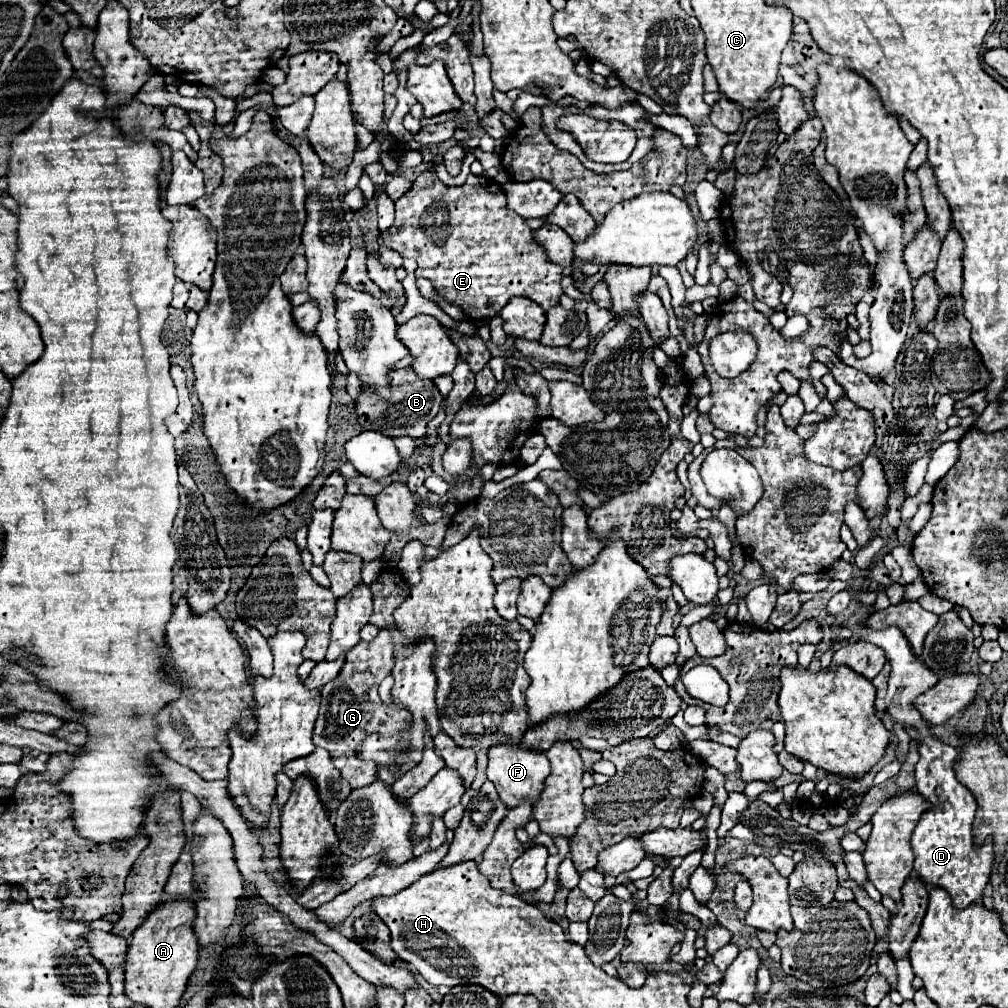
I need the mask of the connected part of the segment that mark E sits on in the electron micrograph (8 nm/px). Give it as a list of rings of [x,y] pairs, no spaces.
[[[424,171],[414,181],[412,189],[396,201],[396,221],[388,231],[382,231],[382,239],[402,257],[416,259],[416,275],[430,279],[442,297],[462,307],[464,315],[474,321],[498,315],[500,309],[516,295],[528,297],[548,311],[558,305],[564,293],[560,287],[562,267],[546,257],[544,249],[536,243],[532,229],[526,225],[526,219],[508,209],[504,191],[494,181],[478,187],[470,187],[466,183],[460,187],[448,187],[438,181],[432,171]]]

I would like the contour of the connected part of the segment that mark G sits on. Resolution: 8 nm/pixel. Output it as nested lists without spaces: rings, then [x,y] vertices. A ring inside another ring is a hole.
[[[382,629],[374,641],[360,641],[354,649],[346,653],[346,663],[340,675],[324,687],[320,717],[314,727],[314,745],[330,753],[334,765],[342,771],[342,777],[352,789],[366,787],[376,781],[376,765],[372,761],[360,761],[356,757],[356,745],[368,735],[380,733],[384,737],[404,737],[412,727],[412,715],[396,705],[384,705],[378,697],[378,685],[390,675],[394,665],[394,643],[388,629]],[[368,695],[368,699],[364,699]]]

